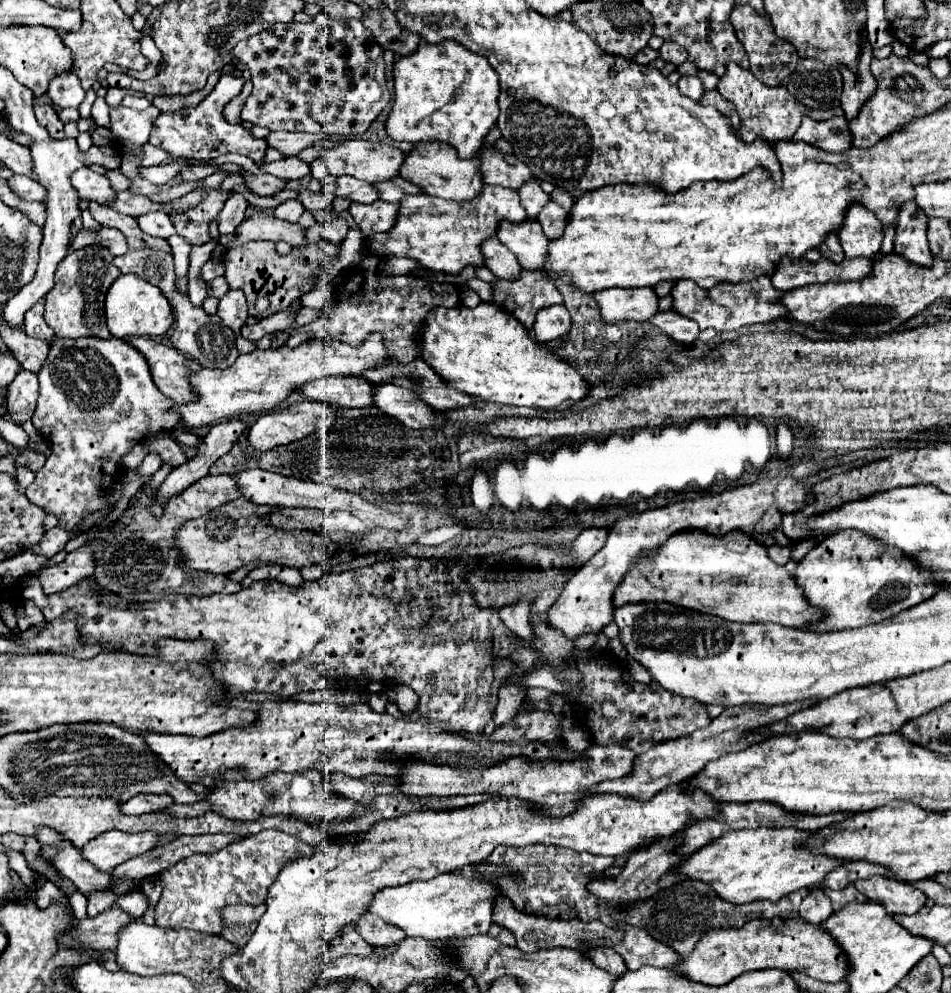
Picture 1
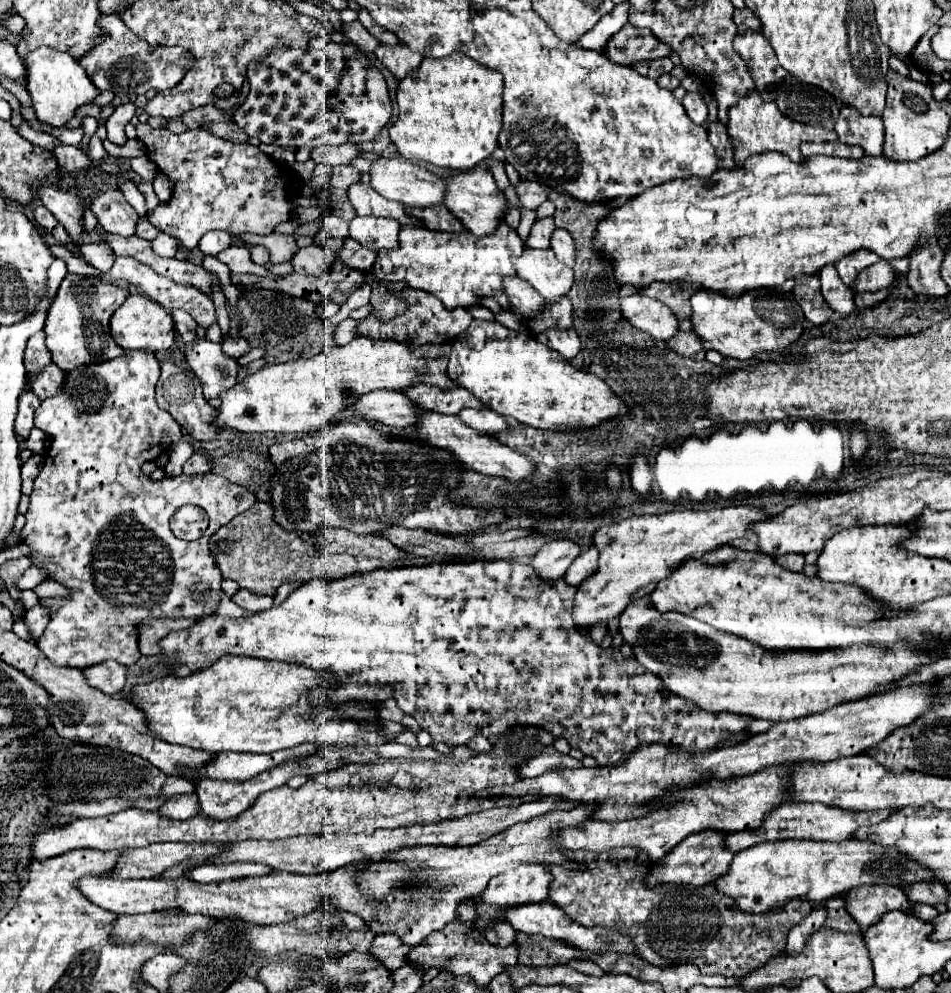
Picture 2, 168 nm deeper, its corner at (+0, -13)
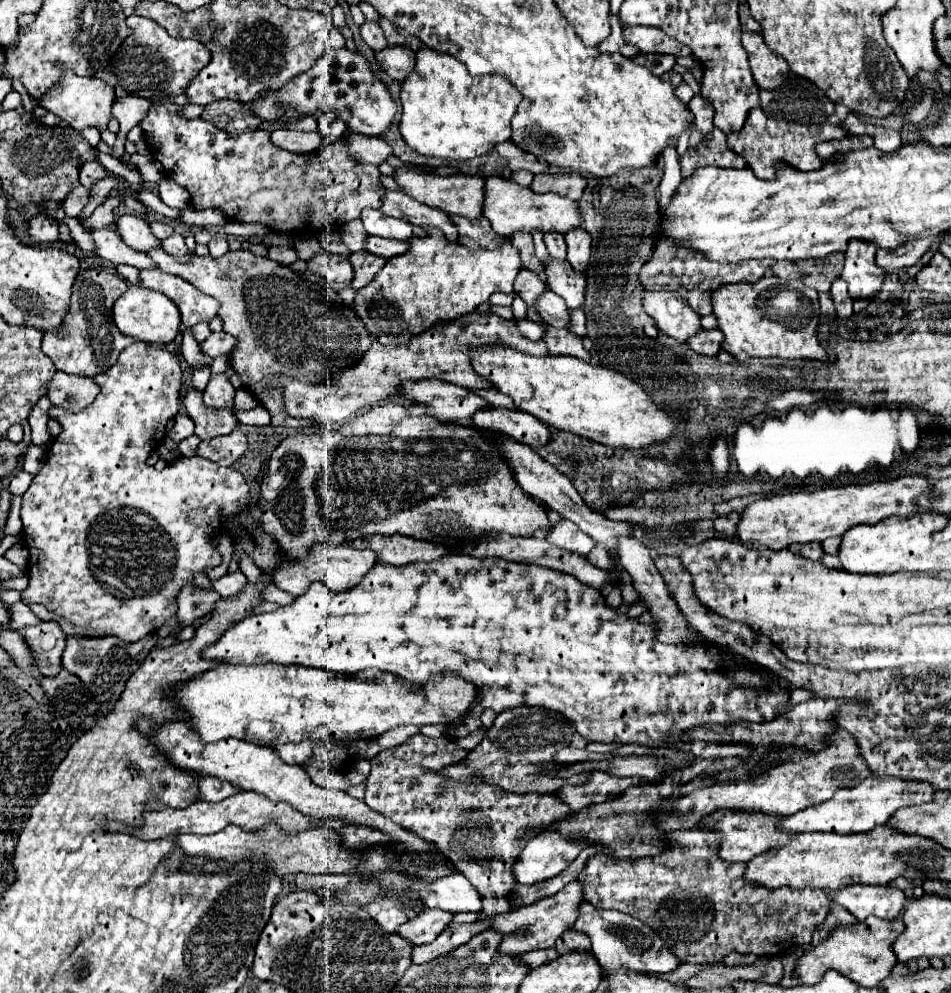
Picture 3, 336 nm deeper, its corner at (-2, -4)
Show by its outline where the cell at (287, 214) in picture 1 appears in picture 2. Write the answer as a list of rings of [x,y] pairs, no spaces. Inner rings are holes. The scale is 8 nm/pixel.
[[[270,233],[270,235],[236,235],[236,239],[242,245],[264,245],[270,251],[270,263],[286,263],[290,257],[294,257],[298,245],[292,235],[280,235],[280,233]]]

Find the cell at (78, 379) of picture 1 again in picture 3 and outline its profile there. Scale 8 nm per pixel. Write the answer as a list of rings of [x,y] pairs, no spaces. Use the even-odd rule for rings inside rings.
[[[134,342],[120,352],[118,362],[112,368],[94,376],[92,380],[100,386],[100,394],[96,396],[96,400],[90,406],[86,406],[84,410],[80,410],[76,414],[68,412],[66,408],[54,406],[54,404],[48,410],[50,418],[60,422],[62,432],[50,444],[46,464],[34,476],[30,488],[22,496],[24,504],[22,504],[20,516],[23,523],[23,542],[32,554],[30,556],[32,564],[28,566],[30,584],[22,592],[22,602],[38,602],[38,604],[46,606],[50,612],[54,612],[56,616],[62,616],[72,626],[78,626],[82,630],[98,630],[104,636],[116,636],[116,638],[122,638],[126,642],[138,642],[144,636],[148,636],[150,632],[156,632],[164,622],[168,622],[174,616],[176,596],[186,584],[194,582],[194,574],[204,574],[206,570],[222,564],[222,554],[216,550],[216,544],[214,544],[216,532],[220,530],[220,526],[224,526],[224,522],[228,518],[232,518],[236,512],[240,512],[248,506],[250,486],[238,470],[222,468],[222,466],[199,456],[180,457],[167,464],[164,470],[160,470],[160,472],[146,464],[150,450],[156,446],[156,443],[160,442],[160,438],[164,437],[166,425],[180,410],[182,370],[180,364],[178,364],[178,358],[174,354],[170,354],[166,348],[158,348],[158,346],[152,346],[148,342]]]

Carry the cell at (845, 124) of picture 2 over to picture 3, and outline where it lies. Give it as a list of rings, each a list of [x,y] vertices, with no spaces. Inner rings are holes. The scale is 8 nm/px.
[[[888,130],[888,136],[874,136],[874,144],[882,152],[894,152],[894,150],[900,148],[902,138],[900,138],[900,132]]]

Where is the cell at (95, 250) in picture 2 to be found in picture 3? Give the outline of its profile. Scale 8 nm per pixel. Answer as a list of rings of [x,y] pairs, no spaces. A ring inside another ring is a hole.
[[[118,264],[118,266],[114,266],[114,268],[116,268],[116,272],[118,272],[124,280],[128,280],[130,284],[138,284],[138,270],[136,270],[136,268],[126,266],[126,264]]]

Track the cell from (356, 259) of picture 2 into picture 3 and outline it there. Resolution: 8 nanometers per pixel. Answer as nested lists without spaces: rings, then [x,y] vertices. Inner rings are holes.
[[[366,236],[364,250],[372,252],[374,256],[380,256],[380,258],[392,258],[400,252],[406,252],[408,244],[400,242],[400,240],[384,240],[380,236]]]

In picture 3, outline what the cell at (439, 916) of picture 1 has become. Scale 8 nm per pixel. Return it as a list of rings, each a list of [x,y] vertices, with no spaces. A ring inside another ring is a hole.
[[[542,832],[528,840],[512,866],[516,884],[538,884],[558,876],[580,854],[580,844],[570,844],[556,832]]]

